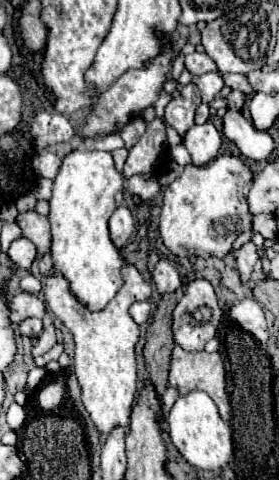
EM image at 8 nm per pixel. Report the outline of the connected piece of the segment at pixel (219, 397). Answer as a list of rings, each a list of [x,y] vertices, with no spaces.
[[[175,345],[169,367],[169,385],[177,387],[179,395],[185,395],[193,389],[205,391],[225,421],[229,421],[229,397],[225,391],[225,367],[219,353],[189,353],[183,347]]]

